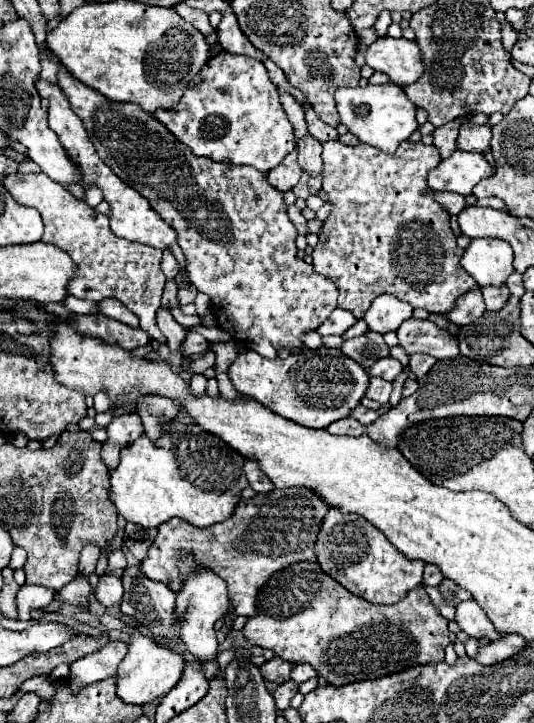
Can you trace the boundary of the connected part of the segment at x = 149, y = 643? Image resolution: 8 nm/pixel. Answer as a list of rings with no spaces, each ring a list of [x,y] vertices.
[[[113,619],[115,625],[107,625],[111,629],[121,629],[125,633],[131,635],[131,645],[129,645],[129,653],[123,659],[123,665],[119,665],[119,685],[117,685],[117,693],[123,701],[127,703],[137,703],[137,705],[147,705],[153,699],[167,695],[183,677],[183,669],[185,669],[185,657],[183,653],[177,653],[175,649],[171,649],[171,645],[165,643],[157,643],[153,637],[141,635],[135,629],[125,627],[119,619]]]

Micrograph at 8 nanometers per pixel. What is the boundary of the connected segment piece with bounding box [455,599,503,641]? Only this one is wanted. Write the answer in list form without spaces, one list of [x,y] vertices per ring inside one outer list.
[[[471,599],[471,601],[463,601],[457,605],[455,609],[455,617],[457,617],[457,623],[461,627],[461,631],[465,631],[467,635],[475,637],[475,639],[489,639],[489,641],[497,641],[497,639],[503,639],[503,633],[499,633],[491,621],[485,617],[483,609]]]

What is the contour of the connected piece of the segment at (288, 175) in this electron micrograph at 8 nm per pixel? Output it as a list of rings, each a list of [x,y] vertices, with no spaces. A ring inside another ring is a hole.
[[[297,145],[275,169],[267,171],[267,181],[281,191],[293,189],[293,185],[297,185],[299,177],[301,177],[301,169],[297,165]]]

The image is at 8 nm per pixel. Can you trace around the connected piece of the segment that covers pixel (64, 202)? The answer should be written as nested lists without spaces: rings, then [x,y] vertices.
[[[45,173],[7,175],[3,185],[19,205],[35,207],[41,213],[45,223],[45,233],[41,241],[63,249],[73,259],[75,276],[68,283],[68,294],[89,301],[101,301],[105,297],[119,299],[131,313],[139,317],[141,329],[147,331],[151,339],[163,343],[163,335],[159,333],[155,323],[155,315],[161,305],[159,301],[165,287],[159,249],[117,237],[109,227],[107,215],[99,215],[93,207],[73,197],[67,189],[63,189]]]

